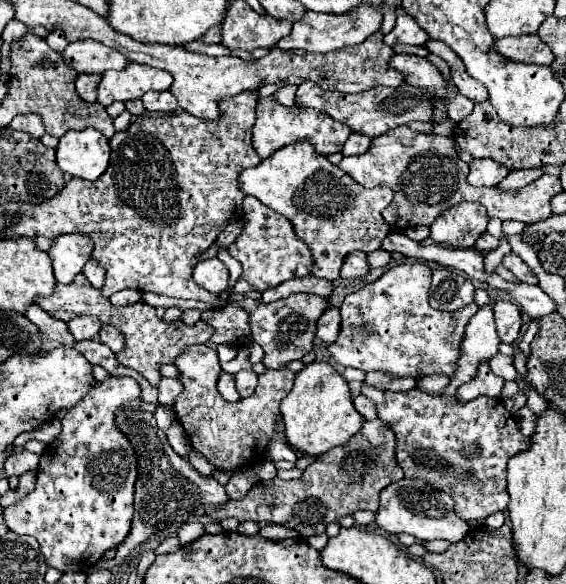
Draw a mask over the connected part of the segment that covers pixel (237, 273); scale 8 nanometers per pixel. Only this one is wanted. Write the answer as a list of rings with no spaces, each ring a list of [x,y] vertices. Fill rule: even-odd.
[[[227,249],[219,250],[217,258],[219,258],[219,260],[221,260],[229,270],[230,281],[227,292],[231,292],[234,284],[239,280],[242,274],[242,266],[240,262],[230,256]]]

